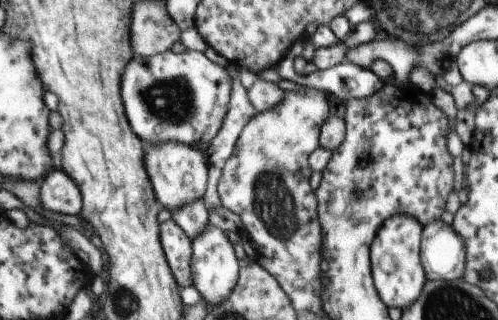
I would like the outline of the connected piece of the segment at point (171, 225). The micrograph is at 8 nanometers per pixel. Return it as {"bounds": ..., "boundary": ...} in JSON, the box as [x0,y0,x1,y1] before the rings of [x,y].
{"bounds":[160,218,193,290],"boundary":[[[171,218],[160,223],[160,241],[164,251],[164,257],[179,285],[183,290],[193,285],[191,271],[192,241],[177,222]]]}

